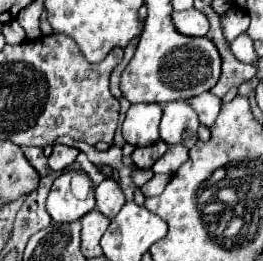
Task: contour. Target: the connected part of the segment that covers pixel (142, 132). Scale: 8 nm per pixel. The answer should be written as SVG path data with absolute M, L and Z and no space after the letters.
M131 105L123 121L123 139L135 147L153 145L159 139L161 105Z

